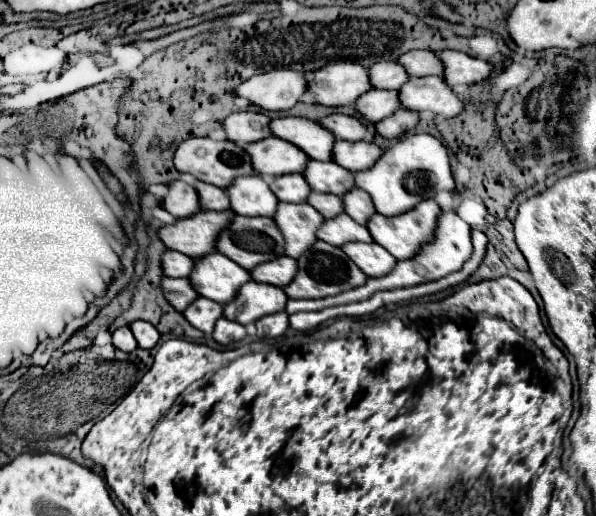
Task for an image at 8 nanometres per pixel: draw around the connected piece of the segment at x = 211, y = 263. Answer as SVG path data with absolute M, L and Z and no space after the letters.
M212 251L196 259L196 267L192 267L188 279L200 297L226 305L236 297L238 289L250 281L250 273L228 257Z

